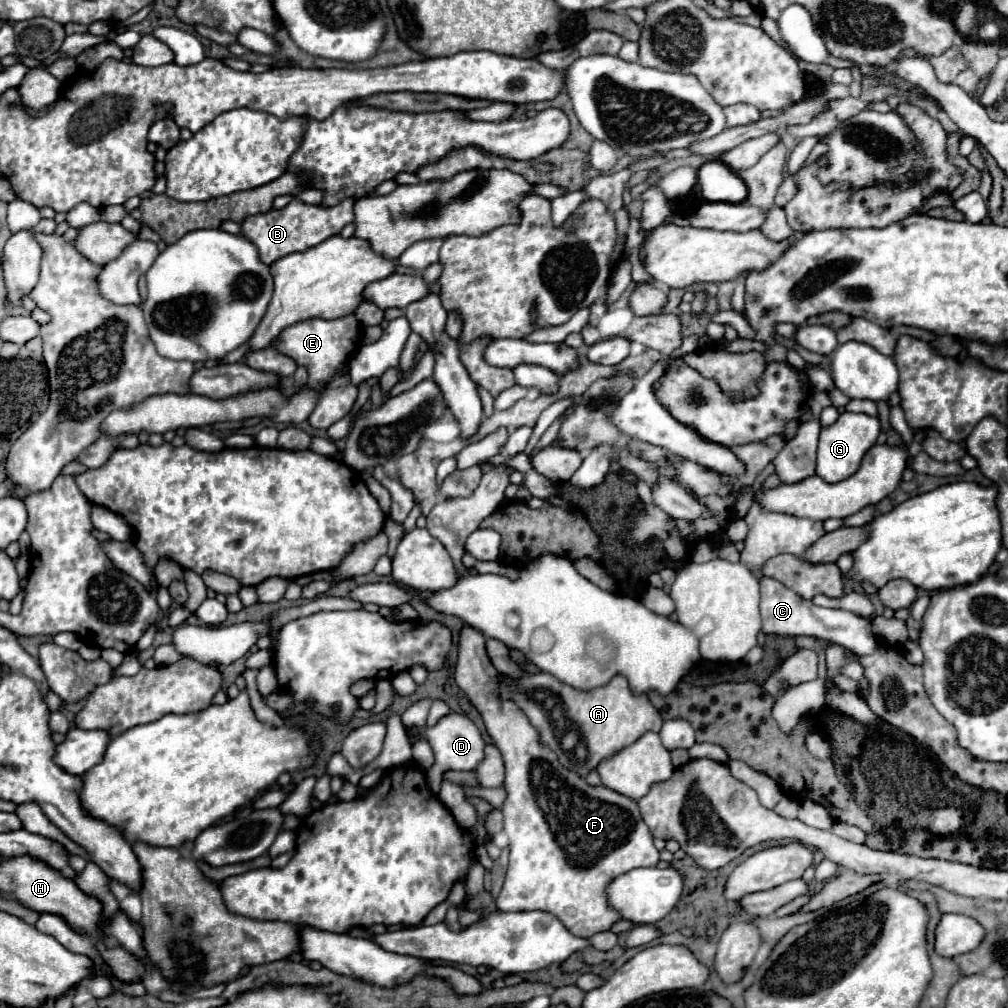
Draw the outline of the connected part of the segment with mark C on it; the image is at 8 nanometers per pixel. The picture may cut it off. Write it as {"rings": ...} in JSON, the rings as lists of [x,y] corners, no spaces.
{"rings":[[[762,577],[760,579],[760,613],[762,613],[762,631],[764,633],[778,633],[778,635],[810,635],[834,641],[836,645],[842,645],[846,649],[852,649],[858,655],[870,655],[874,649],[878,649],[878,641],[870,629],[870,621],[864,617],[858,617],[850,611],[842,609],[826,609],[816,607],[812,601],[806,601],[798,597],[794,591],[778,583],[776,579]]]}

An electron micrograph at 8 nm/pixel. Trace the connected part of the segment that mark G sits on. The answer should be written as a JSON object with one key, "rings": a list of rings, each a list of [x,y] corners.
{"rings":[[[844,411],[834,425],[824,427],[820,431],[816,475],[822,477],[826,483],[838,483],[844,481],[846,477],[852,477],[858,471],[858,465],[862,465],[862,457],[866,455],[866,451],[876,443],[878,435],[880,421],[876,417]]]}

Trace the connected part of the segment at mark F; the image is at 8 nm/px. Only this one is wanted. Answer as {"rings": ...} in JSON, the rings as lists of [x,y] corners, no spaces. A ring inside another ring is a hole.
{"rings":[[[466,625],[460,629],[458,663],[454,679],[480,711],[488,735],[500,749],[506,767],[506,799],[502,803],[502,815],[504,833],[510,841],[510,865],[506,871],[502,891],[496,899],[496,907],[500,911],[548,911],[556,915],[578,937],[590,937],[594,933],[608,931],[616,921],[620,921],[620,913],[608,909],[606,905],[604,889],[608,887],[608,883],[620,873],[626,873],[636,867],[654,867],[658,863],[658,849],[652,843],[650,829],[642,821],[634,799],[606,787],[590,787],[576,773],[562,767],[556,755],[536,741],[538,731],[530,725],[526,715],[512,701],[502,701],[496,697],[498,671],[490,663],[484,643],[486,637],[478,629]]]}

